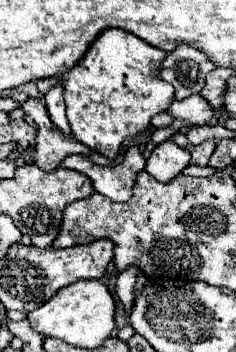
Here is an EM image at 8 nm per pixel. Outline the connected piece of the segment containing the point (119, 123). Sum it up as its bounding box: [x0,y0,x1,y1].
[65,27,173,159]

